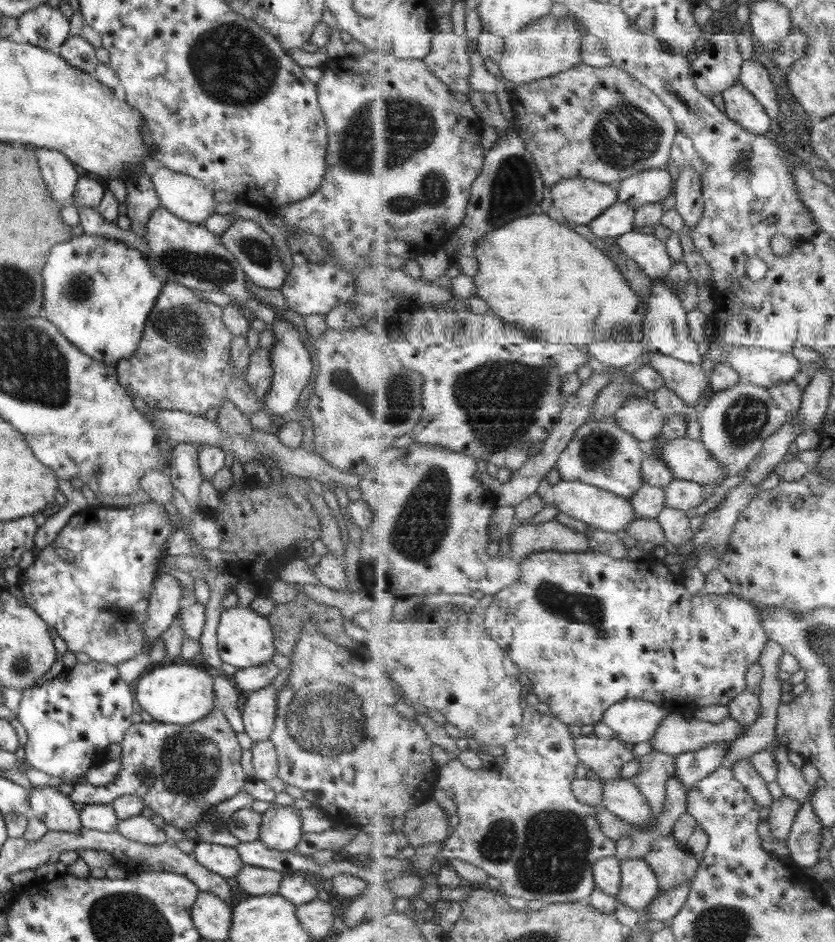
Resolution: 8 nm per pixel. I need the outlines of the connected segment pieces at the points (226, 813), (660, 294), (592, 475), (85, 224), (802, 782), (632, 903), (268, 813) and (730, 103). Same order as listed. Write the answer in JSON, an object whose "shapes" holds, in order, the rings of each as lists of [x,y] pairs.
{"shapes":[[[[243,791],[237,792],[233,797],[218,802],[200,814],[200,819],[191,828],[196,833],[196,839],[210,842],[219,846],[234,847],[238,840],[227,830],[231,815],[242,808],[249,807],[251,796]]],[[[665,277],[653,279],[651,297],[648,301],[648,313],[644,318],[642,338],[639,341],[653,353],[661,353],[691,364],[701,364],[703,358],[699,352],[699,344],[690,335],[688,312],[681,303],[681,299],[666,285],[664,280]]],[[[593,414],[561,453],[557,467],[563,481],[579,481],[601,487],[612,494],[632,499],[645,484],[643,462],[648,457],[644,442],[620,427],[613,414]]],[[[73,206],[78,212],[78,224],[81,225],[82,232],[89,236],[102,236],[109,240],[124,242],[125,246],[131,246],[135,250],[139,250],[144,256],[147,255],[147,246],[145,242],[131,229],[123,230],[117,226],[116,222],[111,222],[102,218],[102,216],[93,208],[85,208],[84,206]]],[[[784,745],[771,749],[779,763],[778,780],[776,782],[782,789],[783,794],[796,798],[804,804],[812,794],[811,784],[804,778],[802,769],[791,763],[789,751]]],[[[643,856],[621,860],[621,866],[621,890],[615,897],[642,914],[661,893],[660,879]]],[[[269,805],[260,816],[258,841],[271,850],[293,850],[301,838],[301,822],[293,805]]],[[[738,81],[733,87],[722,93],[724,110],[728,117],[744,126],[753,134],[767,134],[771,130],[773,119],[756,96]]]]}

